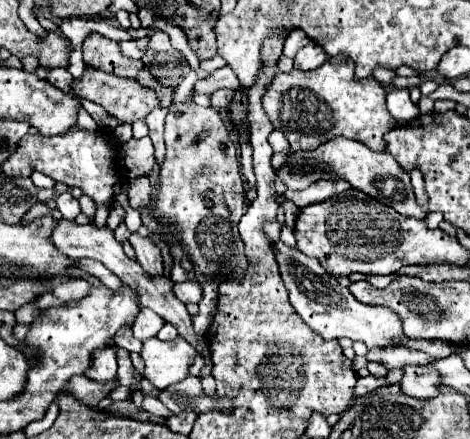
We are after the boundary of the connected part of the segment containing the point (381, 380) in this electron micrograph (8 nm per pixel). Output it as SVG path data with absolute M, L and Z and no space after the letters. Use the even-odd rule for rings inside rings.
M374 375L358 377L356 389L354 389L354 397L358 397L358 395L366 395L366 393L372 393L374 389L380 389L380 387L386 387L386 385L390 385L390 383L386 381L386 377L374 377Z

